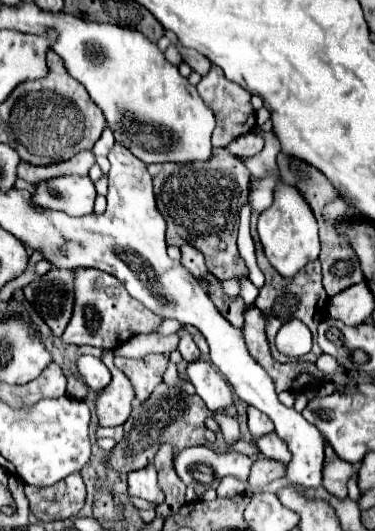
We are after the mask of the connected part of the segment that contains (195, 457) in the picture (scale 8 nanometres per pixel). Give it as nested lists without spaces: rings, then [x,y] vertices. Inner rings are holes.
[[[205,445],[189,447],[175,455],[175,471],[187,487],[193,487],[197,495],[207,489],[217,489],[223,477],[231,475],[241,481],[249,479],[253,459],[237,451],[215,453]]]

